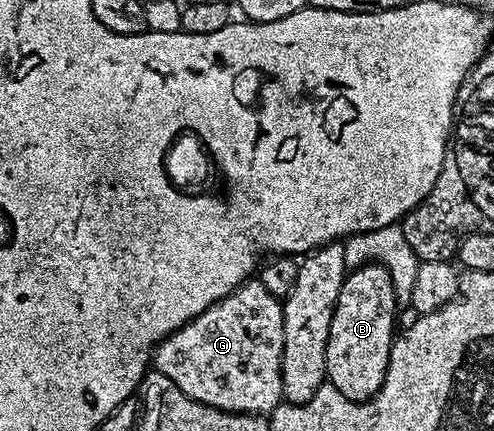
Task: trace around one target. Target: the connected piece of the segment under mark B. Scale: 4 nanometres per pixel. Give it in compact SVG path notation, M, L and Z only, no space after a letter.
M369 263L345 276L342 291L338 291L334 319L330 319L330 339L326 343L326 381L338 387L346 399L369 401L384 386L388 356L397 332L396 308L396 292L386 267Z

